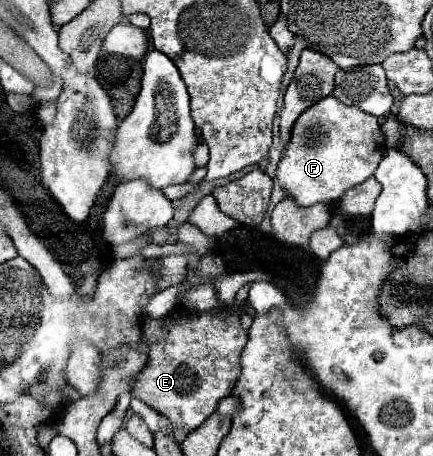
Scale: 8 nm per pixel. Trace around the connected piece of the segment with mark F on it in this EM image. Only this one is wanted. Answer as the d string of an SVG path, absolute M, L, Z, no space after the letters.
M328 95L296 119L284 157L278 163L276 179L286 195L300 207L310 207L314 203L332 205L350 187L356 187L374 175L384 149L386 145L378 117L364 113L354 105L344 105Z

